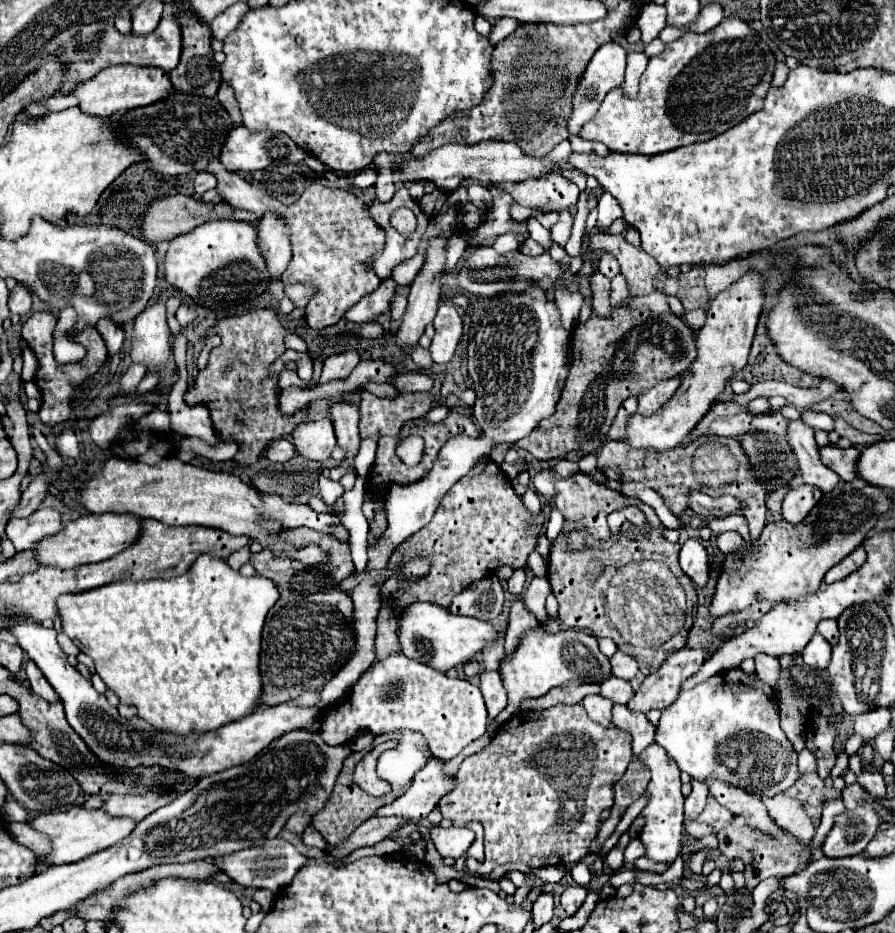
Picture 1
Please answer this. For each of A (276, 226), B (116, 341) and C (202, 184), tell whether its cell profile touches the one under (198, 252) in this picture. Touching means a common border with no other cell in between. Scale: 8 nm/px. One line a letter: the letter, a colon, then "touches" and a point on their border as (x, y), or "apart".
A: touches (261, 255)
B: apart
C: apart

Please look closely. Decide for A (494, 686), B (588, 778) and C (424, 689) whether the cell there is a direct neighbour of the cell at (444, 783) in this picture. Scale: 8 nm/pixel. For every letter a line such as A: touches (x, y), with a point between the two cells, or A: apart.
A: apart
B: touches (447, 792)
C: touches (437, 758)

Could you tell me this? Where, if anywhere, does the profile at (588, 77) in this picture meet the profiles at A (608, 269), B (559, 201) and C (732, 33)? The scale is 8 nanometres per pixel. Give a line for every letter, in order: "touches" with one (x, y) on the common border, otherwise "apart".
A: apart
B: apart
C: touches (600, 106)

